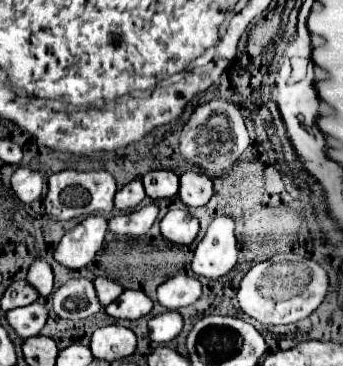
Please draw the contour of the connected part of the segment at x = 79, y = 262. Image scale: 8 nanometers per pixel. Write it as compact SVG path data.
M98 215L86 217L80 225L70 229L54 251L54 259L70 271L80 271L92 263L94 255L104 243L108 221Z

